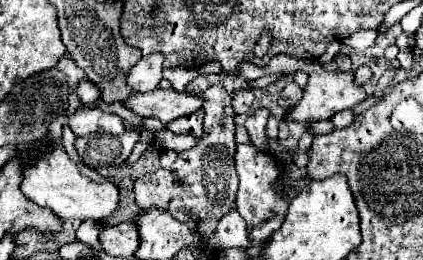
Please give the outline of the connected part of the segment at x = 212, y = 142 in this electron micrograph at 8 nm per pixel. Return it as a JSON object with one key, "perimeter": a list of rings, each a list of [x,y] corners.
{"perimeter":[[[211,86],[203,92],[203,136],[191,150],[179,152],[177,160],[169,168],[159,168],[151,174],[135,180],[135,204],[141,210],[165,210],[179,222],[187,224],[189,230],[207,240],[215,234],[215,228],[223,214],[235,208],[237,194],[237,170],[235,170],[235,112],[231,96],[223,86]]]}

